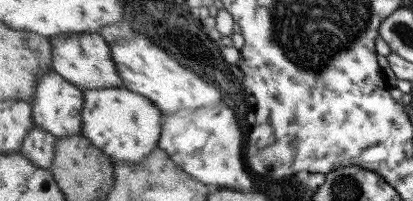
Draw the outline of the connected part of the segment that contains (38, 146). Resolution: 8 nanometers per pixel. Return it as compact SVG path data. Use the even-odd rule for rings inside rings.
M36 127L29 131L29 135L23 141L21 153L27 156L39 169L49 169L53 167L55 157L55 145L58 138L49 131Z

